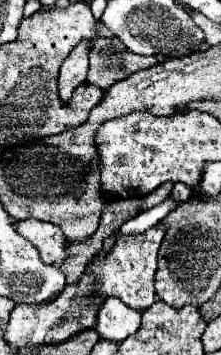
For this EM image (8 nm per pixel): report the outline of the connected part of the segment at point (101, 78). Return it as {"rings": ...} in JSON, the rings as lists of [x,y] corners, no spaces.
{"rings":[[[95,38],[89,52],[87,82],[107,90],[129,74],[155,64],[159,64],[155,56],[139,56],[125,48],[119,38]]]}

